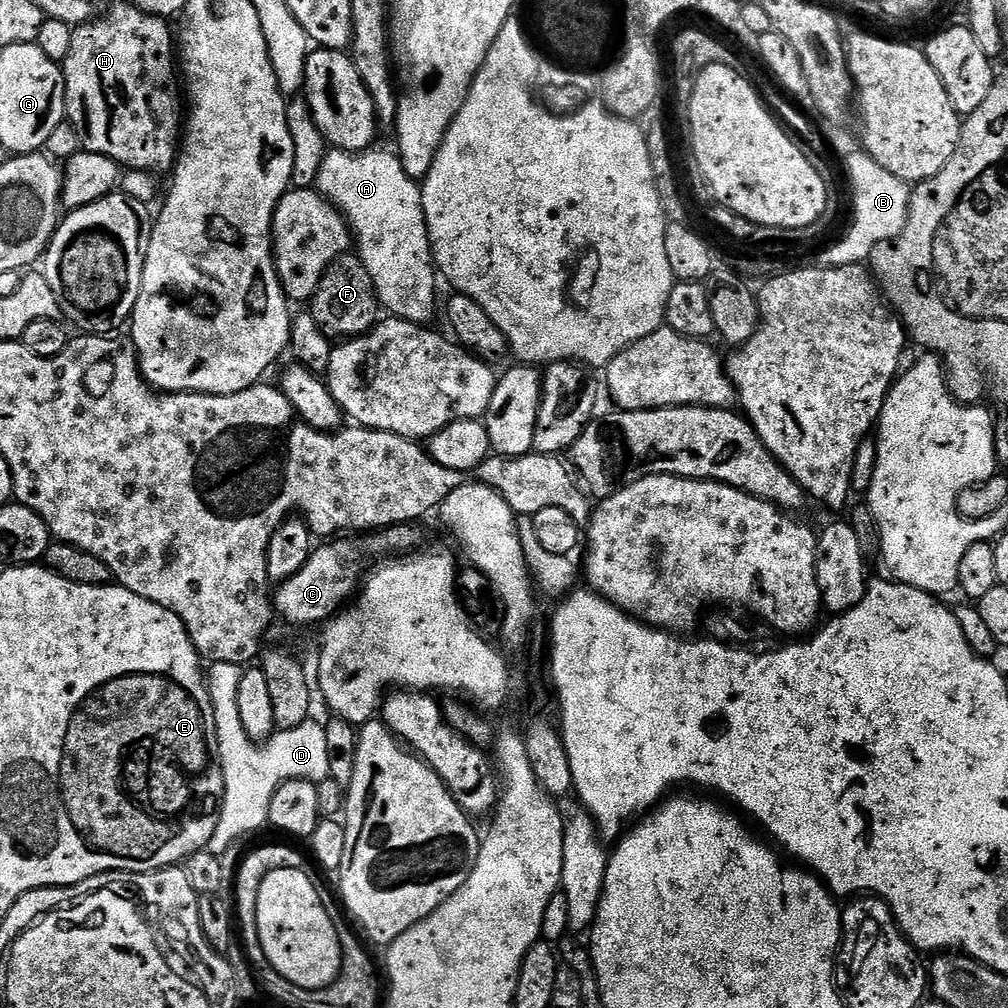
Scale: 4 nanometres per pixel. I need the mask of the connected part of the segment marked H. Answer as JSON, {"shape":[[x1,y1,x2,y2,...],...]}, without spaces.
{"shape":[[132,2,116,4,102,16,73,31,70,54,62,62,67,119,80,135,83,151,110,158,128,170,171,173,178,163,178,149,182,144,182,84,178,79,174,28,172,32,168,25,171,23,165,17,151,16]]}

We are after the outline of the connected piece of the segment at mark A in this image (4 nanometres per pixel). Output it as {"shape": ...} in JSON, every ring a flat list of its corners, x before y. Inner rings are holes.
{"shape":[[369,150,365,153,327,151,319,170,317,191,344,213,353,230,357,253,375,284,377,299,391,315,412,323,426,324,436,308,436,280,438,270,429,240,421,185,406,174,399,157,386,152]]}

